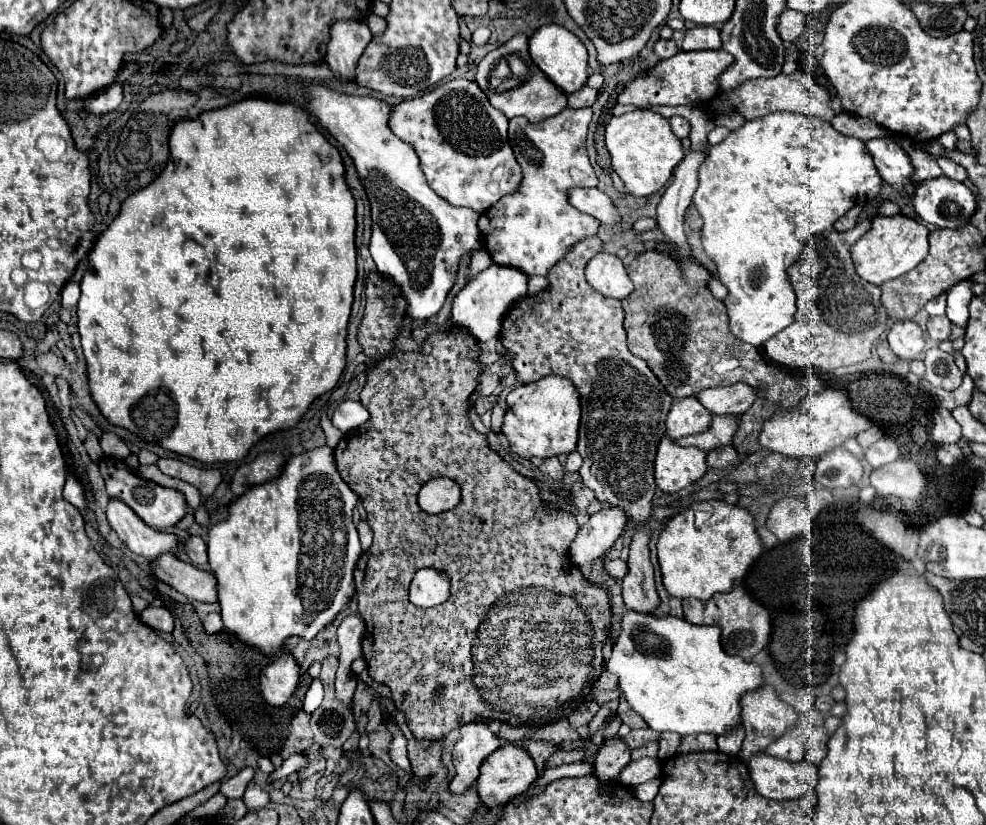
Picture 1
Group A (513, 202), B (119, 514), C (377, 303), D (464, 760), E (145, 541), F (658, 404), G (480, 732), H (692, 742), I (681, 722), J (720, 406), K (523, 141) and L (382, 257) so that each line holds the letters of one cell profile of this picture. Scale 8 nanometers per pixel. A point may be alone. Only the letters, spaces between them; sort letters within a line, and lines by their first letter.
A K
B E
C
D G
F
H
I
J
L

